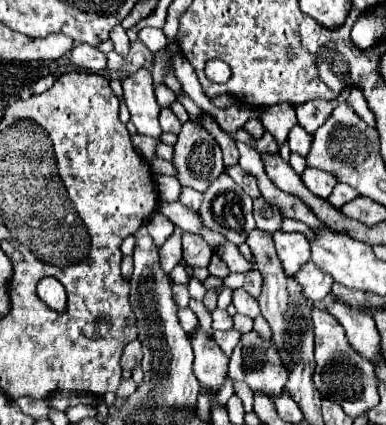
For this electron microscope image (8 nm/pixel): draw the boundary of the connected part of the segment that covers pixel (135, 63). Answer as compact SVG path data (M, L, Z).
M140 40L132 42L130 46L130 52L126 58L118 56L116 52L110 52L108 54L108 70L110 72L126 72L126 74L134 74L138 72L140 68L146 68L146 70L152 70L152 64L154 64L154 52L150 52Z

